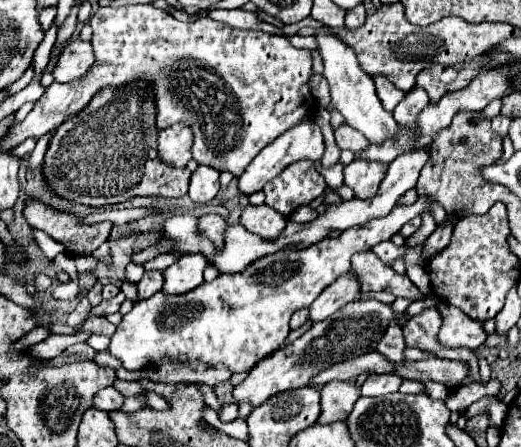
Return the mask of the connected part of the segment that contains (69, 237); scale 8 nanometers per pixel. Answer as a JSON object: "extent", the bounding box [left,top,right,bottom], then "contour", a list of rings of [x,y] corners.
{"extent":[24,203,112,255],"contour":[[[26,203],[24,209],[26,221],[54,240],[66,245],[66,251],[72,255],[90,255],[98,249],[110,235],[112,223],[92,223],[78,225],[78,217],[66,215],[42,203]]]}

